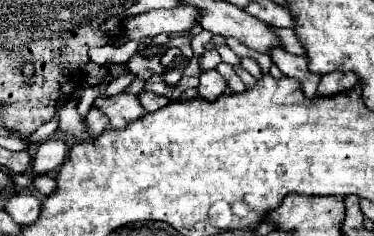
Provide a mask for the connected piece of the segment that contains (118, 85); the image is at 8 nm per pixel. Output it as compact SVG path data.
M126 73L126 75L118 77L118 79L112 79L112 81L110 81L110 95L114 95L114 93L122 93L134 79L136 79L134 73Z

